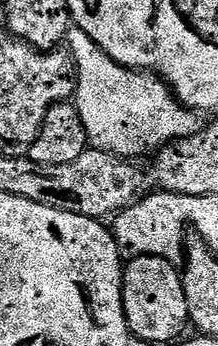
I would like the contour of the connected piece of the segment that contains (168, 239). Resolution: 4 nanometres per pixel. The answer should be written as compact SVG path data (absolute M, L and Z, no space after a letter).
M156 192L114 215L113 233L120 255L127 260L164 258L172 264L178 263L184 257L185 235L189 230L183 218L195 218L195 210L199 210L199 202L187 202L187 199L188 195Z

